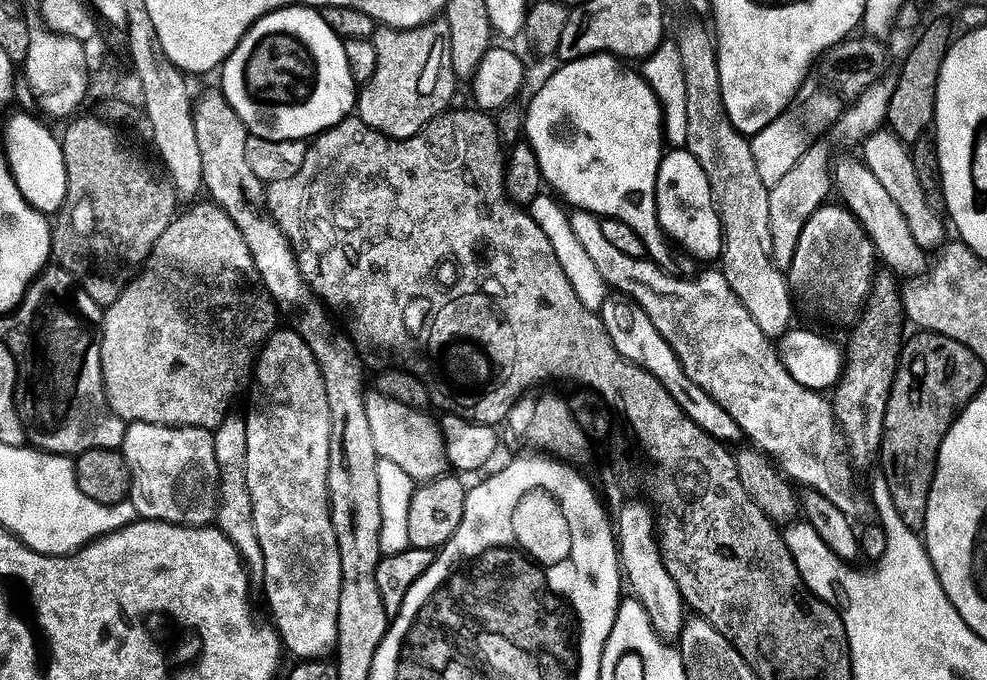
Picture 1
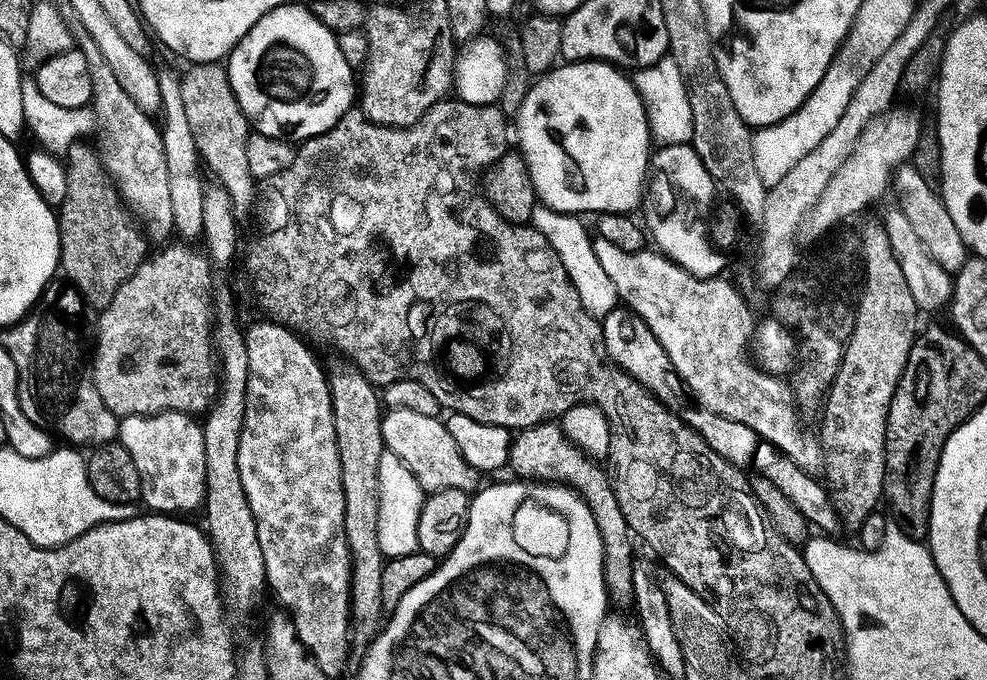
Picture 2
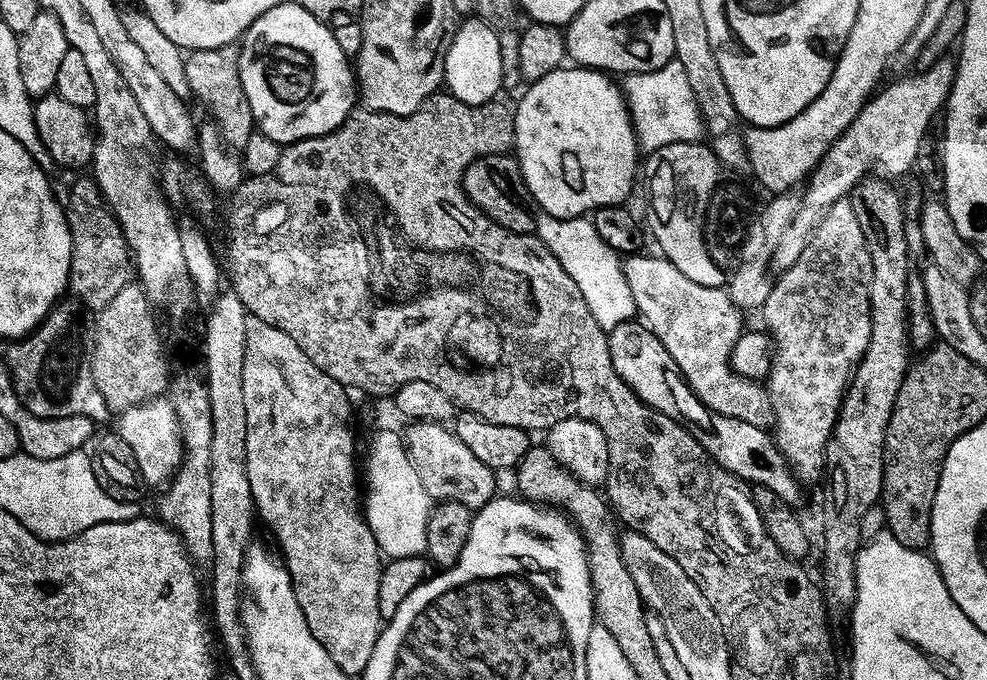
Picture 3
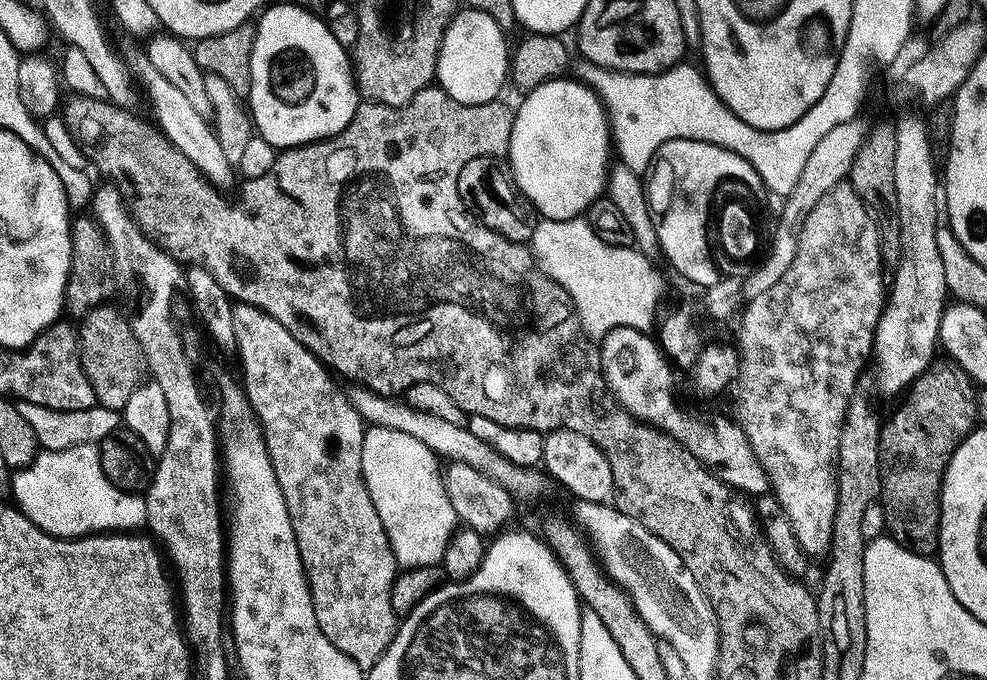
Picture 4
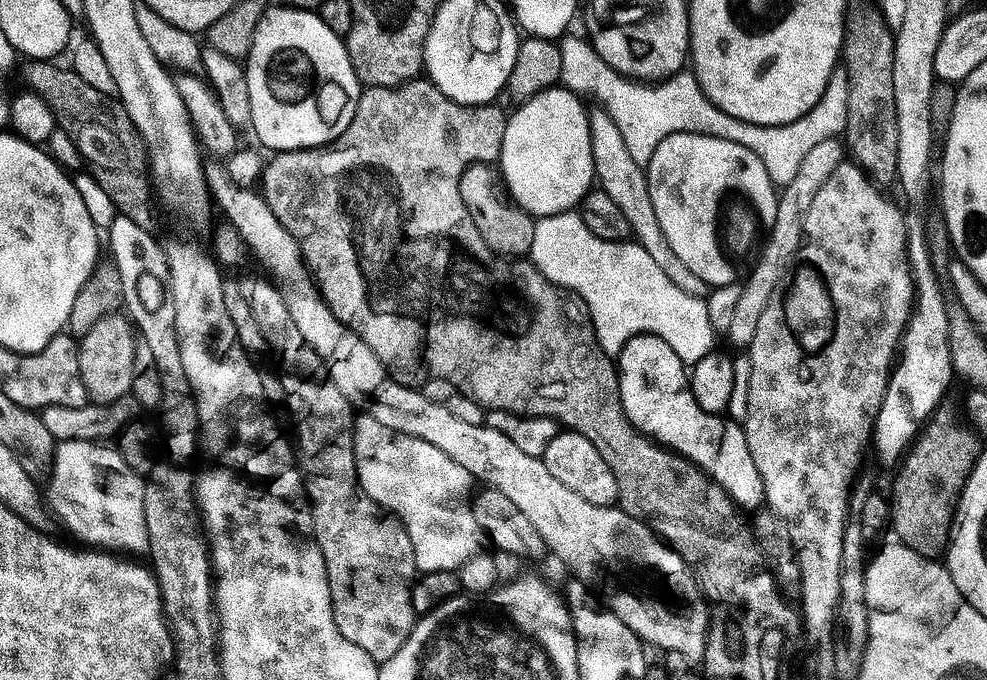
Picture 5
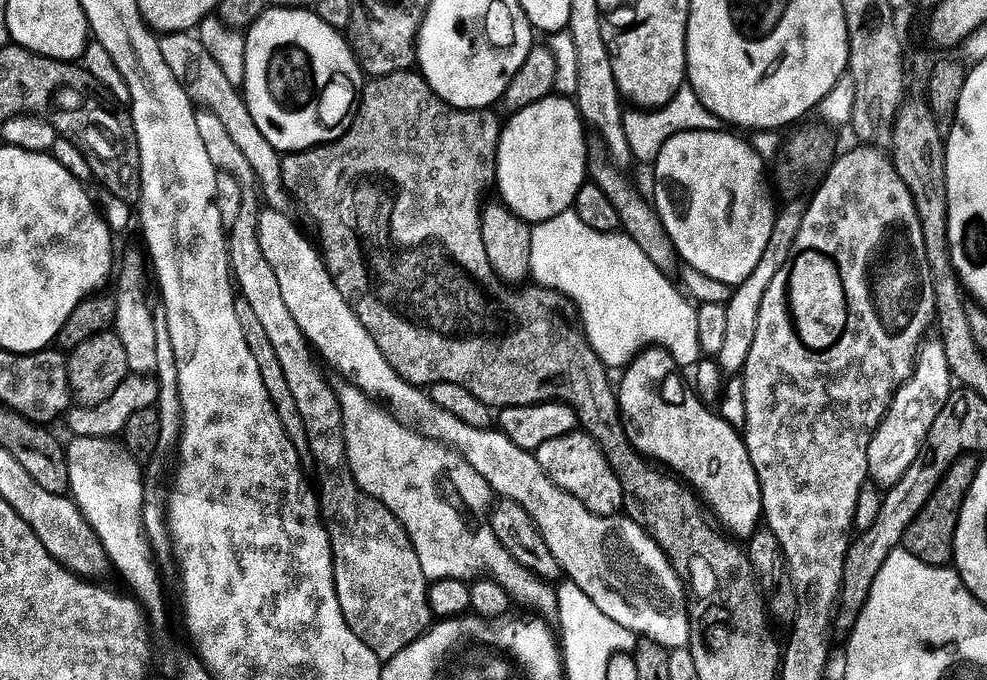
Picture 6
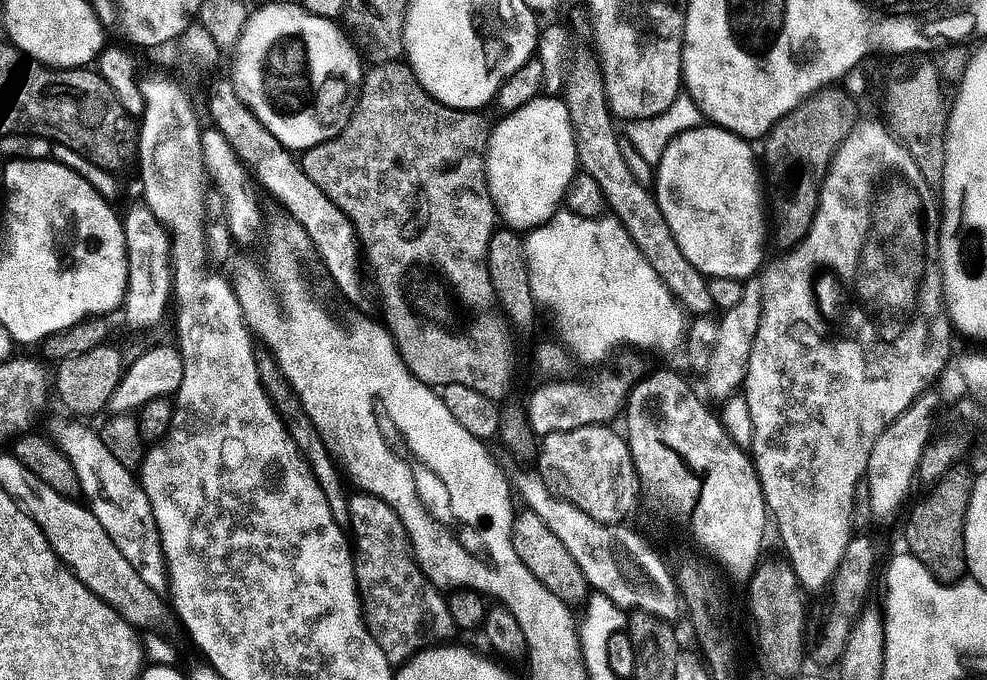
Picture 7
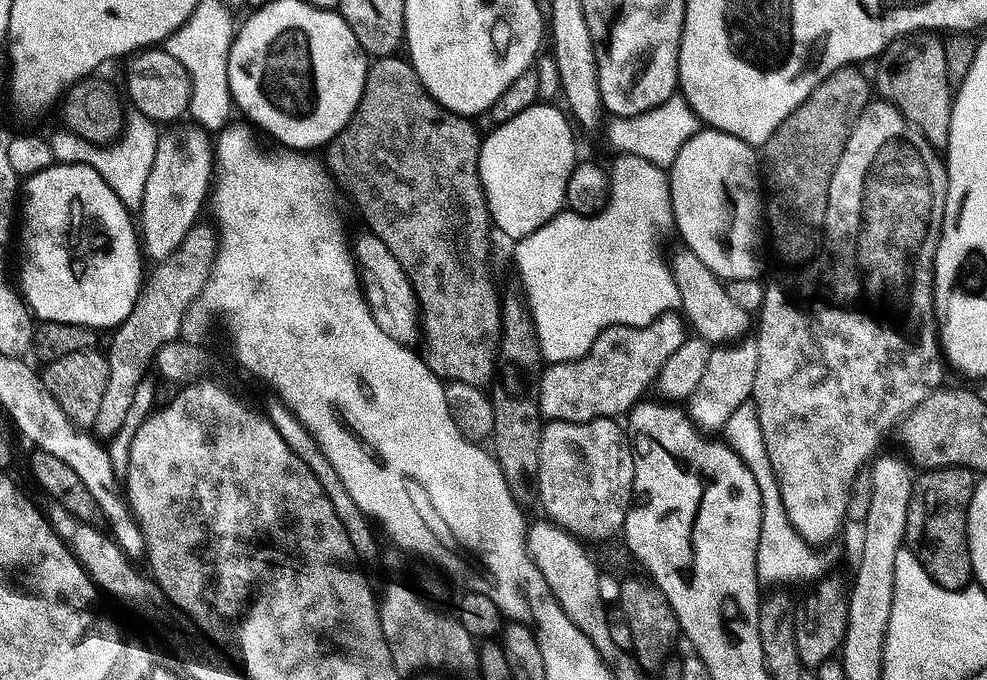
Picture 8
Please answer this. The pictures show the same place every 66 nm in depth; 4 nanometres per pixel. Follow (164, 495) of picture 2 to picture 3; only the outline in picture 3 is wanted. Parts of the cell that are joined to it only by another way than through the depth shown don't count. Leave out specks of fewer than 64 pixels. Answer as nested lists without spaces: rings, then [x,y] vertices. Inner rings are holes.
[[[161,398],[134,406],[122,413],[119,420],[118,434],[130,445],[130,450],[134,450],[134,458],[138,458],[145,485],[149,489],[163,489],[171,484],[173,476],[184,460],[184,439],[171,399]]]

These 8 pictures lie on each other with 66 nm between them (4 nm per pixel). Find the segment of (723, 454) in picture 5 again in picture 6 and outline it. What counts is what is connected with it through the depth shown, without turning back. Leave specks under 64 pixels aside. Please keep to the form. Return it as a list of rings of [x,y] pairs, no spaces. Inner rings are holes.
[[[649,346],[623,369],[621,380],[618,380],[618,403],[620,406],[620,418],[624,422],[624,429],[630,438],[632,447],[642,456],[648,457],[648,436],[652,436],[652,457],[653,461],[660,456],[664,456],[664,464],[667,460],[688,460],[688,464],[696,464],[696,468],[700,468],[700,472],[704,472],[704,476],[696,476],[696,489],[699,492],[712,492],[712,500],[716,500],[716,508],[720,508],[720,513],[715,516],[719,520],[732,520],[732,532],[735,528],[759,528],[762,524],[762,517],[764,514],[764,503],[762,502],[762,486],[758,482],[758,474],[754,470],[754,462],[750,462],[750,454],[748,448],[744,445],[744,437],[736,428],[727,423],[720,414],[711,412],[713,410],[707,403],[704,403],[695,391],[683,380],[681,369],[678,367],[675,358],[666,351],[665,348],[657,348]]]

